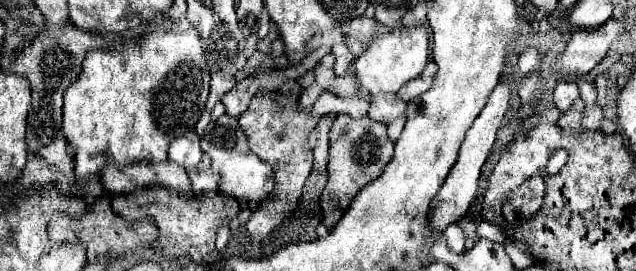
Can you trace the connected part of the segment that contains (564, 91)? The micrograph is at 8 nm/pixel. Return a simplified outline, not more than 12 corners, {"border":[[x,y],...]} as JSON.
{"border":[[562,81],[554,89],[554,103],[566,113],[579,97],[575,82]]}

